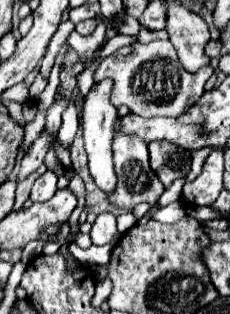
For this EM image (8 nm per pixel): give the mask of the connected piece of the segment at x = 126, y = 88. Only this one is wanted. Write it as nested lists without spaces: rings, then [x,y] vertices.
[[[152,41],[152,43],[132,43],[106,59],[102,59],[96,69],[94,79],[112,79],[112,105],[126,105],[132,113],[146,117],[146,107],[156,107],[158,115],[180,115],[188,105],[194,105],[204,91],[206,79],[212,75],[212,67],[204,67],[198,73],[188,73],[176,55],[176,49],[170,41]]]

